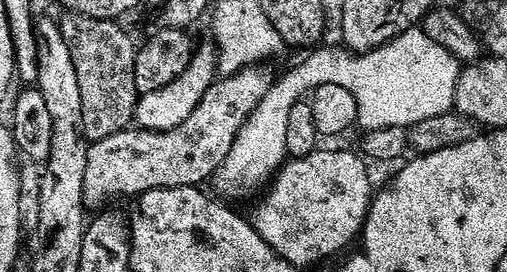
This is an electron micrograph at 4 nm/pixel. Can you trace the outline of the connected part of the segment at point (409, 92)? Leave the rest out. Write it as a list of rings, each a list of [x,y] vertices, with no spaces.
[[[423,29],[403,33],[387,45],[369,51],[365,55],[356,54],[341,45],[324,47],[306,54],[309,56],[294,71],[287,72],[282,79],[280,76],[267,93],[267,97],[263,97],[263,101],[259,101],[255,113],[251,113],[251,117],[247,119],[247,125],[243,125],[243,129],[239,129],[239,137],[235,137],[235,145],[231,145],[231,153],[227,153],[227,161],[223,161],[223,165],[211,180],[212,186],[217,186],[218,193],[222,195],[218,195],[222,200],[249,199],[252,195],[260,196],[262,194],[266,184],[287,162],[285,153],[287,117],[291,117],[291,109],[296,103],[312,96],[313,92],[323,85],[343,85],[343,89],[351,92],[351,97],[355,97],[355,101],[359,105],[357,118],[360,130],[363,129],[362,132],[365,133],[388,127],[408,129],[419,125],[419,121],[427,121],[430,117],[439,117],[443,113],[454,110],[463,64],[451,53],[447,53],[447,49],[443,49],[443,45],[431,41],[431,37],[427,37],[427,33]]]

